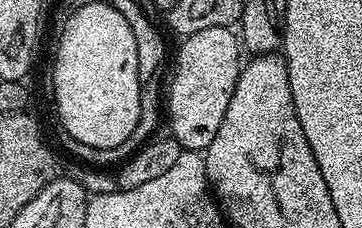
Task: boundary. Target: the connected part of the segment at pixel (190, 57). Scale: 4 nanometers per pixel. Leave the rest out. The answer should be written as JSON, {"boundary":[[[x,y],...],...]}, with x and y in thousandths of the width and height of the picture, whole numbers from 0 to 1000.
{"boundary":[[[641,118],[550,132],[550,149],[508,162],[497,193],[478,355],[467,368],[470,583],[508,662],[564,671],[616,539],[638,412],[649,412],[649,360],[660,360],[671,294],[671,211]]]}

